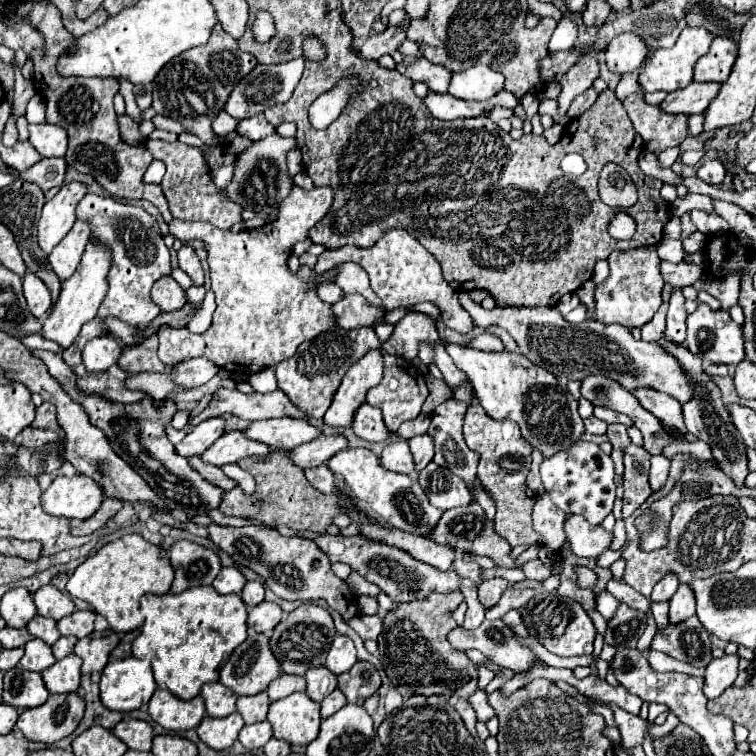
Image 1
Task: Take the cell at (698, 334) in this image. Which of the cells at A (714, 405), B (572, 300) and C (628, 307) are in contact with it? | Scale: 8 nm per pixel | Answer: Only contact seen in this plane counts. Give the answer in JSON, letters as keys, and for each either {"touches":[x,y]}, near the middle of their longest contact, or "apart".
{"A":{"touches":[694,354]},"B":"apart","C":"apart"}

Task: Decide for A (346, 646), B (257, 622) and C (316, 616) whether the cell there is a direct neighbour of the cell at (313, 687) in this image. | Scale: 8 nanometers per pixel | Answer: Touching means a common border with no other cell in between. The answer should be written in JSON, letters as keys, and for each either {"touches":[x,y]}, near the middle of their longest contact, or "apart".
{"A":{"touches":[330,670]},"B":"apart","C":{"touches":[311,668]}}

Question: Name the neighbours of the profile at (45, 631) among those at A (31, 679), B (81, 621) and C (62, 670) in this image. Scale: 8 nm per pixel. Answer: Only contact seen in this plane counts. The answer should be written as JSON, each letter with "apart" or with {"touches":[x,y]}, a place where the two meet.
{"A":"apart","B":{"touches":[58,629]},"C":"apart"}

